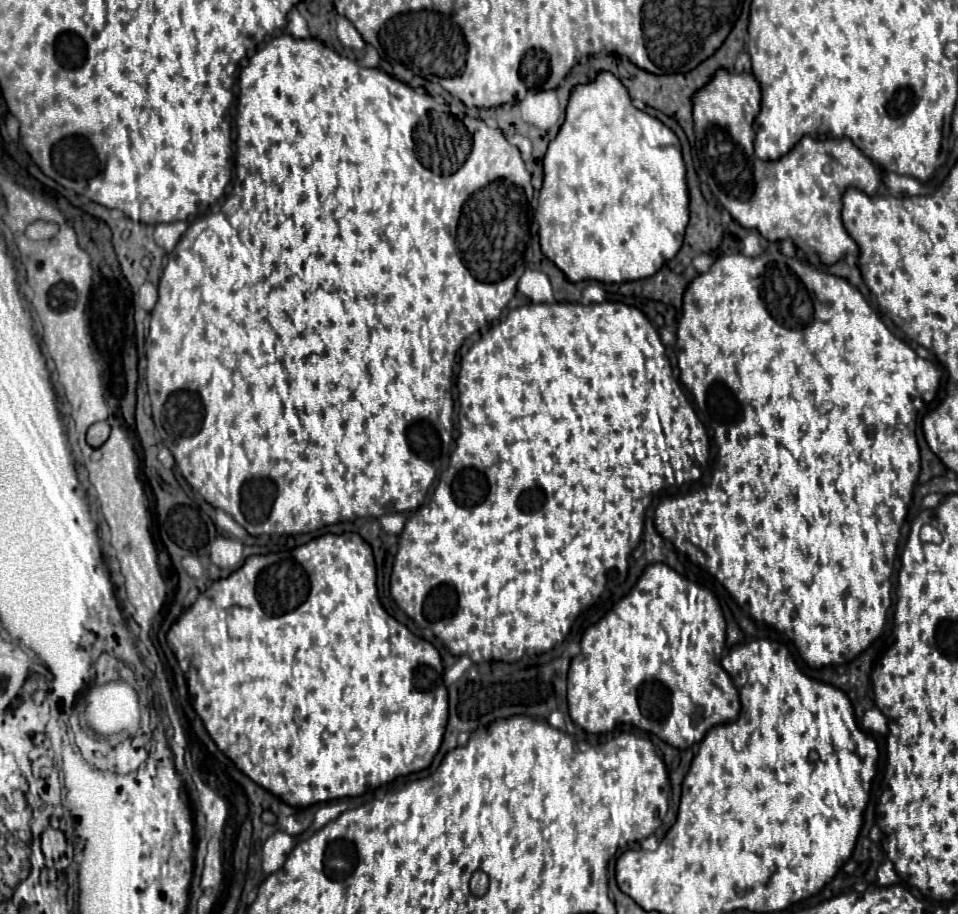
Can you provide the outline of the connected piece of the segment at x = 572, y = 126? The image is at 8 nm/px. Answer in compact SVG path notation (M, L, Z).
M600 71L592 81L572 89L566 119L556 139L550 141L542 163L544 185L536 209L540 247L570 281L646 279L680 251L688 225L688 187L678 137L656 117L636 109L628 89L610 71Z

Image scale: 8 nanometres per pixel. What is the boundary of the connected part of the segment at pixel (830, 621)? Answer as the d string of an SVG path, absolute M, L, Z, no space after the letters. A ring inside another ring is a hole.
M772 247L762 251L758 257L722 253L706 273L698 273L694 281L690 281L682 297L682 317L678 319L674 351L680 367L680 381L694 395L698 417L710 429L718 453L712 479L706 487L679 497L666 497L659 502L654 520L658 533L714 575L730 591L736 603L758 623L784 631L796 643L808 665L826 667L852 661L882 633L886 623L892 591L890 575L900 527L906 519L912 489L920 473L920 453L914 435L916 415L922 409L928 409L936 399L940 371L934 363L918 357L902 339L894 337L866 303L862 293L846 279L820 273L812 265L798 261L796 257L786 257ZM868 431L874 431L874 437L868 437Z

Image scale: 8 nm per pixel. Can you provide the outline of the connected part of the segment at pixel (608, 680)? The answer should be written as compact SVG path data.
M664 563L648 565L632 591L582 635L580 655L572 659L567 676L572 721L588 733L608 733L620 723L630 723L678 749L692 747L708 729L734 721L740 713L738 689L720 665L724 633L722 609L708 587L684 579Z

